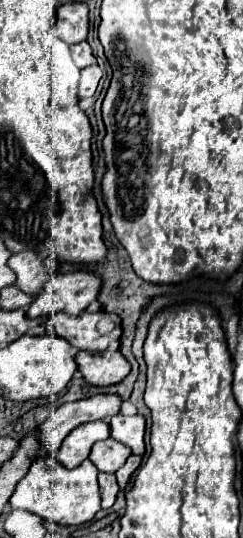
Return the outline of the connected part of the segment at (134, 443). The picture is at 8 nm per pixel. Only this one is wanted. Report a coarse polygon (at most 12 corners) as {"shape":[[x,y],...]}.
{"shape":[[114,415],[110,435],[134,455],[146,451],[142,415]]}

